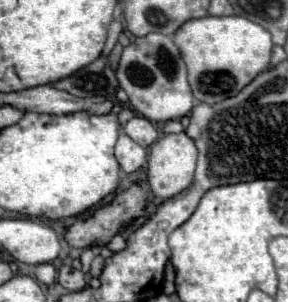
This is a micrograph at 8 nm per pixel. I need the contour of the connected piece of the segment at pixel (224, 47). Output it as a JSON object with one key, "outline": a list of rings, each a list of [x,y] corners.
{"outline":[[[204,16],[188,20],[174,32],[172,40],[188,66],[188,82],[194,98],[206,104],[236,96],[254,76],[266,70],[272,54],[270,32],[244,16]]]}

